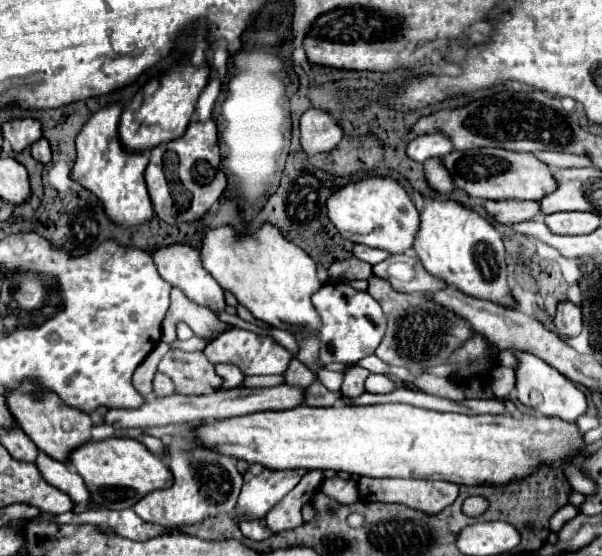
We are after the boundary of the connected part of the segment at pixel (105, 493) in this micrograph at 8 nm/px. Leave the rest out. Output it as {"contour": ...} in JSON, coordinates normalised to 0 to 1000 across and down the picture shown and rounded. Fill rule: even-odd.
{"contour":[[[181,786],[168,793],[145,793],[118,811],[111,836],[121,840],[141,865],[154,901],[174,915],[211,915],[238,897],[251,879],[274,879],[284,872],[284,847],[267,822],[257,822],[238,797],[218,786]]]}

